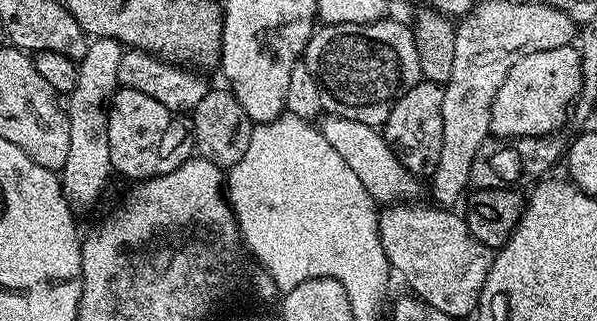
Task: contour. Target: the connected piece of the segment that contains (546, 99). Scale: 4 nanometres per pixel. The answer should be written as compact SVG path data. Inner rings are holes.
M570 44L560 46L559 48L547 48L539 52L531 52L527 56L523 56L523 60L519 60L519 64L515 64L515 68L511 68L511 72L507 72L507 80L503 80L503 84L499 88L499 92L495 92L495 100L491 104L491 122L489 129L494 135L498 134L498 139L508 140L510 138L544 138L550 134L556 134L562 128L565 118L570 117L571 107L577 100L577 95L581 92L581 51L576 45Z

